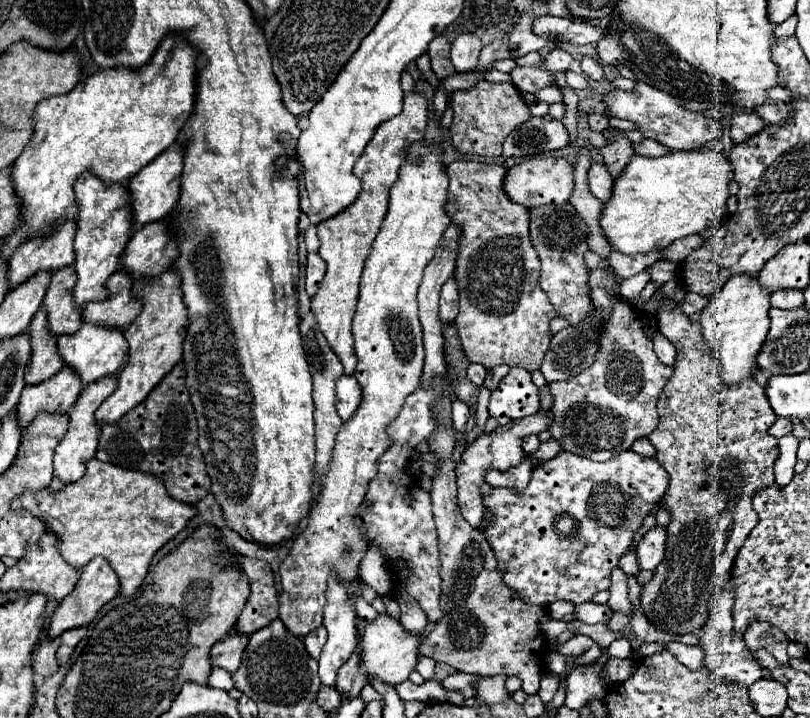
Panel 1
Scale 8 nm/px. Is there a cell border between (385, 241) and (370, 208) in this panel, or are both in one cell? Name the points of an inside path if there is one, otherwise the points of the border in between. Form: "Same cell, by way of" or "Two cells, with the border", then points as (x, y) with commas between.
Two cells, with the border (360, 290), (360, 280), (365, 261), (369, 257), (373, 241), (377, 237), (381, 223), (388, 211), (388, 196), (391, 187), (398, 179), (402, 164)

